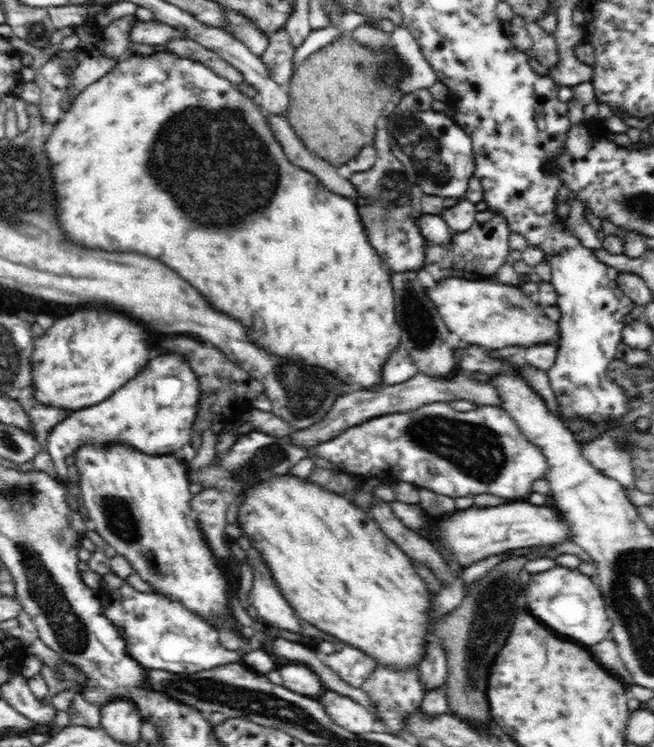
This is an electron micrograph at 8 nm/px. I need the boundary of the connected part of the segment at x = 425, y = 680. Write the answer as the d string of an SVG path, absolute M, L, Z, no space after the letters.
M433 638L426 644L426 654L420 663L420 677L426 691L445 685L448 676L447 657L442 641Z

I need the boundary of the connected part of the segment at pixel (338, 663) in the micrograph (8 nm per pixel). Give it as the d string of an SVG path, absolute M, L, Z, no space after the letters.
M338 645L337 650L334 654L328 654L326 664L345 683L356 688L361 687L375 672L377 661L370 654L352 646Z

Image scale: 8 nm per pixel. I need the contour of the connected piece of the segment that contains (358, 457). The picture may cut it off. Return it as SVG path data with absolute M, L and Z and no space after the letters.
M436 401L405 413L370 418L339 435L308 451L350 475L406 481L454 499L475 494L522 498L532 493L535 480L550 472L542 449L529 442L508 411L497 405L459 412L448 401Z

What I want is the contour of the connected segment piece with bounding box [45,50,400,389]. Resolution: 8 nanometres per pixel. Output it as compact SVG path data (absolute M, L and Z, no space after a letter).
M170 50L156 51L149 56L130 54L118 59L110 72L86 86L63 114L63 119L54 124L48 134L50 137L45 149L52 162L54 190L60 204L58 220L62 222L70 241L108 252L140 252L156 258L176 270L196 290L200 290L215 309L231 316L234 314L246 329L252 326L254 318L260 318L266 330L260 342L272 355L300 359L308 365L322 367L326 372L338 374L344 382L356 384L354 388L371 389L382 385L380 370L388 354L400 342L400 326L394 314L391 272L370 246L363 218L354 200L326 190L314 174L296 168L286 160L284 150L266 122L264 110L252 97L244 95L228 79L214 73L204 63L180 57Z

